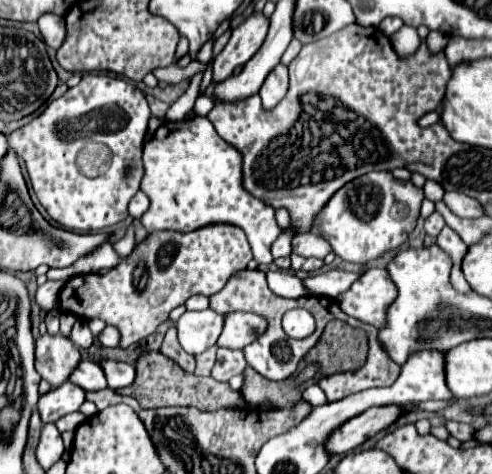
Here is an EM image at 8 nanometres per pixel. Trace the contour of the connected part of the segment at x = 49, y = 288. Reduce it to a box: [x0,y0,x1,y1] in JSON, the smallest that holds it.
[35,281,65,311]

